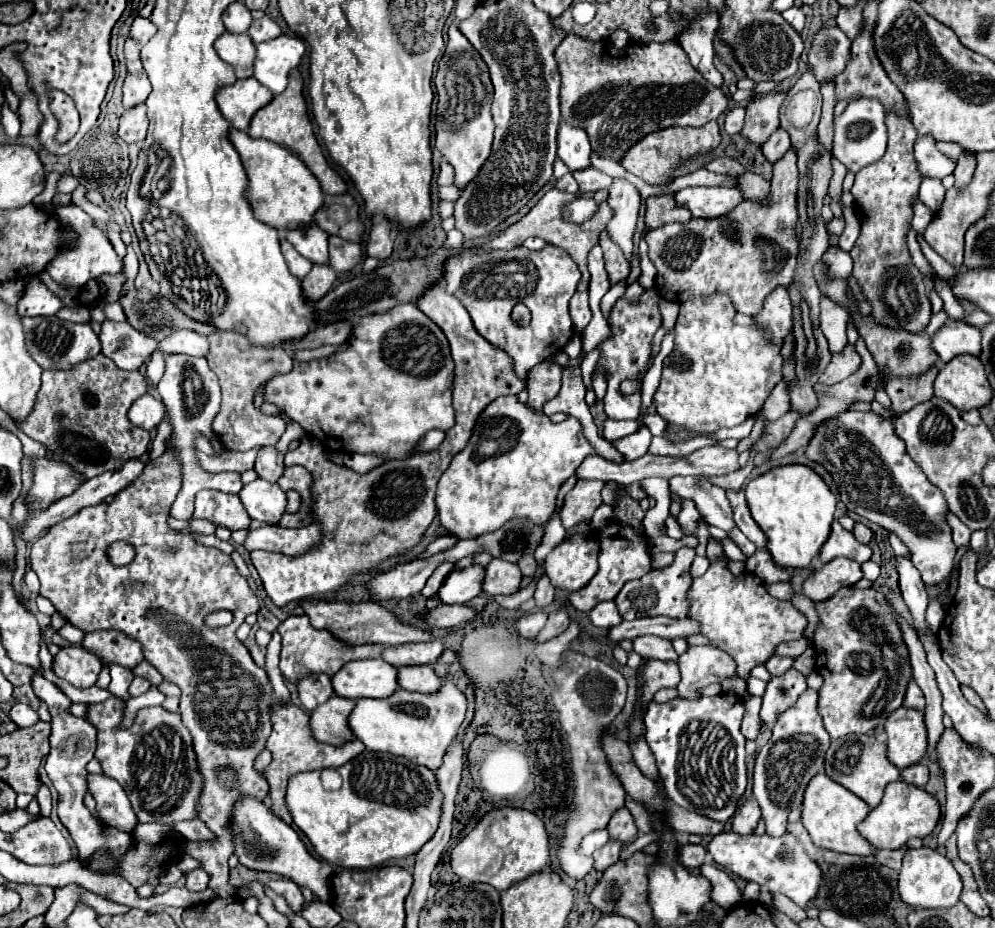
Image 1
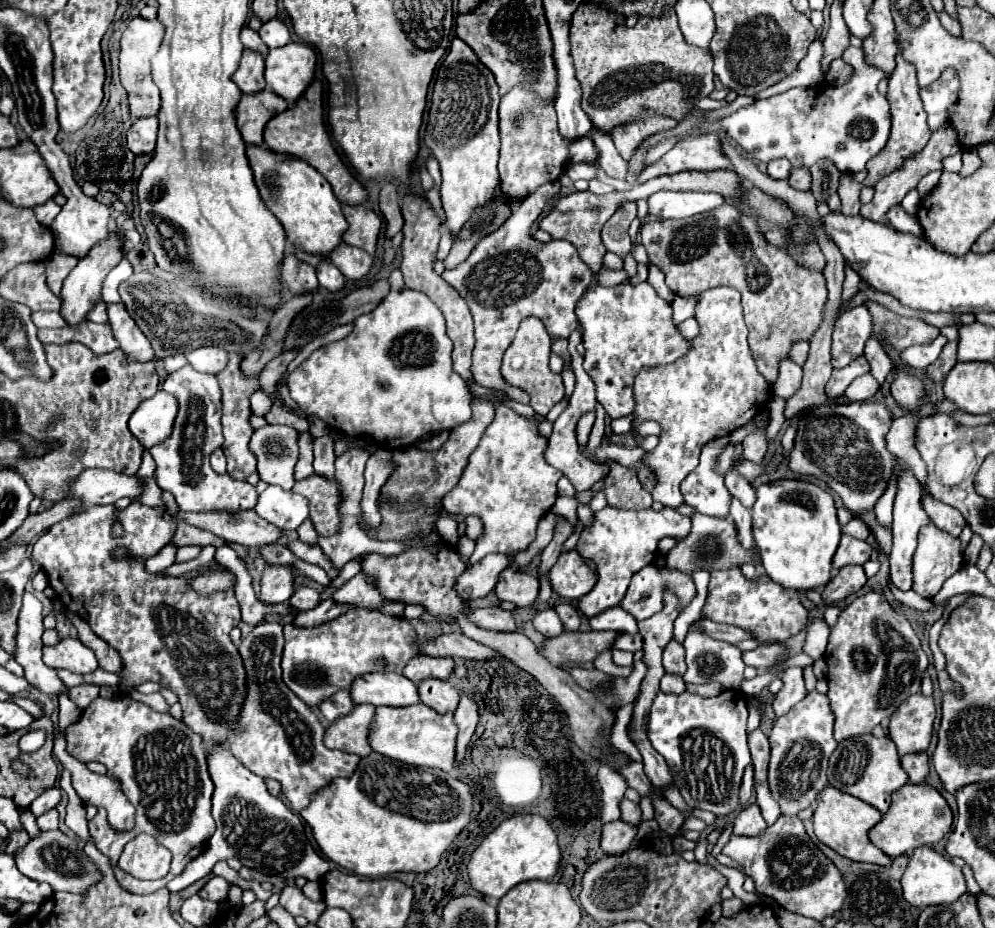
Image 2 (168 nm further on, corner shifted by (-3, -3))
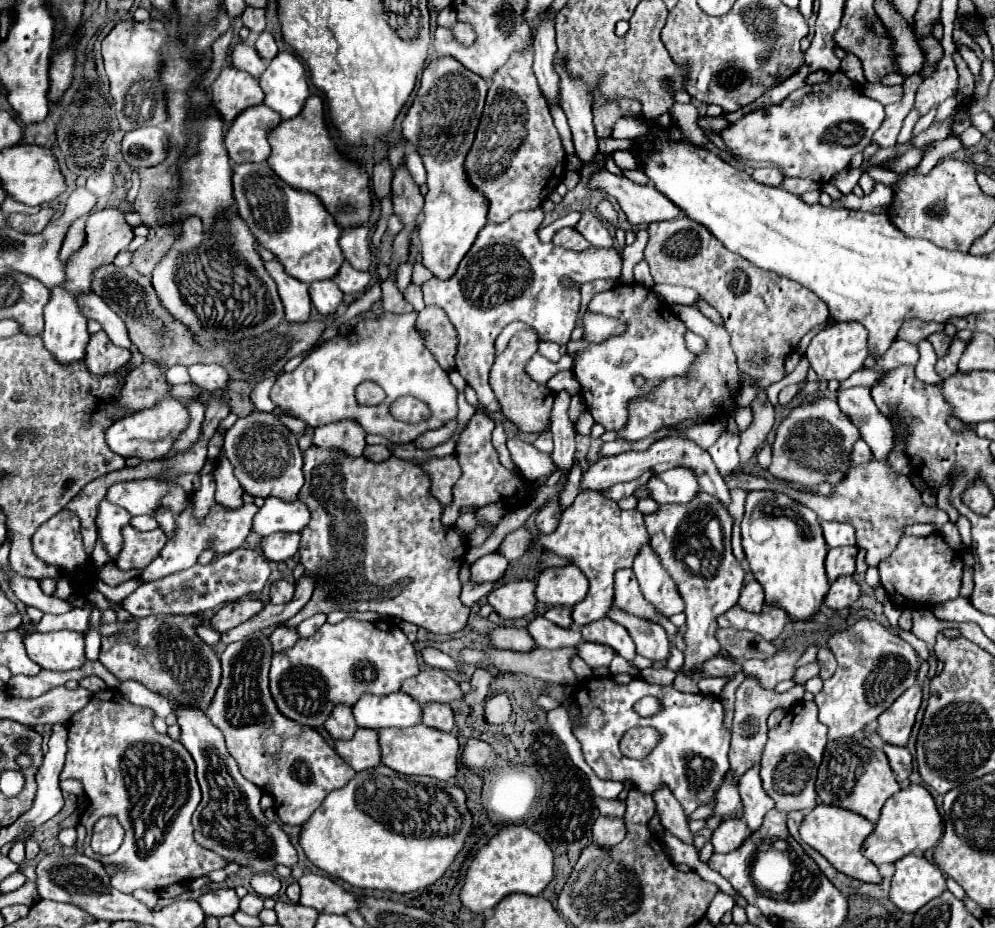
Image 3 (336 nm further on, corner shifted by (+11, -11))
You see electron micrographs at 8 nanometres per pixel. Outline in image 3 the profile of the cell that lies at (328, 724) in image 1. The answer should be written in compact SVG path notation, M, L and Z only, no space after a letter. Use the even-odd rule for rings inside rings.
M358 727L352 739L336 739L334 751L354 771L364 771L364 769L370 769L372 765L380 765L378 735L374 729Z

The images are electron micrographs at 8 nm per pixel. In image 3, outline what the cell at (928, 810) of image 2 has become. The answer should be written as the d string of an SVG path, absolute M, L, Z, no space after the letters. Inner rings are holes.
M910 785L906 789L900 789L884 803L874 831L862 843L862 855L868 857L874 865L896 863L908 853L934 847L942 835L942 829L942 819L938 815L932 795L922 785Z

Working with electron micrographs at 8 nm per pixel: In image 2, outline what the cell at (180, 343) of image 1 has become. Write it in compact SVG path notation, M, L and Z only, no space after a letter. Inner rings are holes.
M200 347L194 349L190 353L186 353L186 359L190 361L190 365L202 373L210 373L210 375L218 375L228 361L228 353L218 349L218 347Z

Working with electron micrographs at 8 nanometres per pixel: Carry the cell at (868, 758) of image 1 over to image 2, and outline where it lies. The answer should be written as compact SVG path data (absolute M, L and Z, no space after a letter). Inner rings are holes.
M864 733L858 737L848 737L838 743L828 765L828 783L848 795L854 795L870 803L880 813L886 813L892 803L892 793L906 785L908 777L906 771L900 767L900 757L896 753L896 745L892 739Z

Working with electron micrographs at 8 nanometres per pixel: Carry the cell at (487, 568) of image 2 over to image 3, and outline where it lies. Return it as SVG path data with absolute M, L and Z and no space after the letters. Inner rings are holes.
M488 553L480 557L472 567L470 567L470 579L474 583L486 583L486 581L500 581L508 569L508 559L498 553Z

